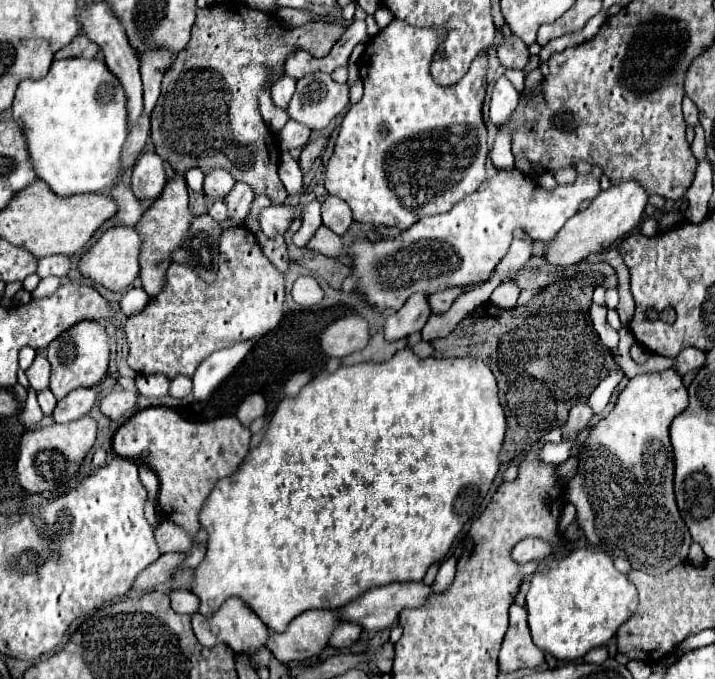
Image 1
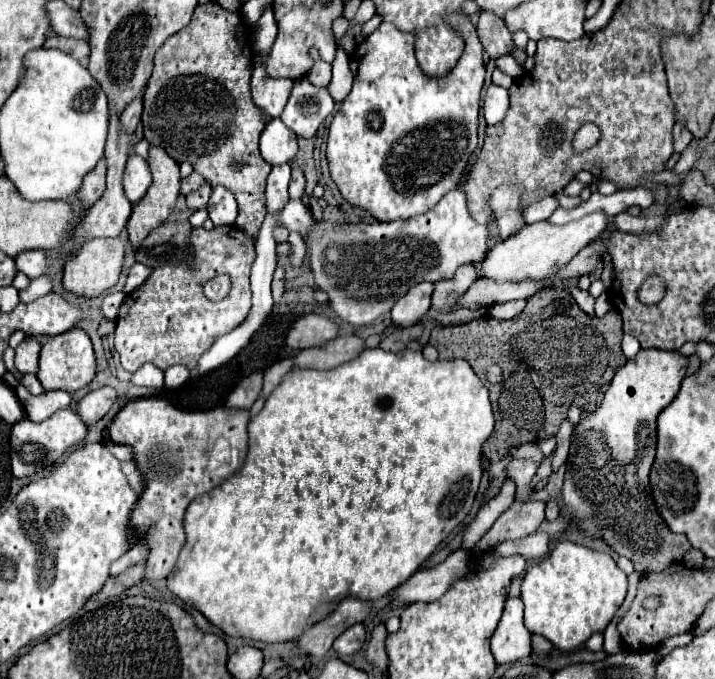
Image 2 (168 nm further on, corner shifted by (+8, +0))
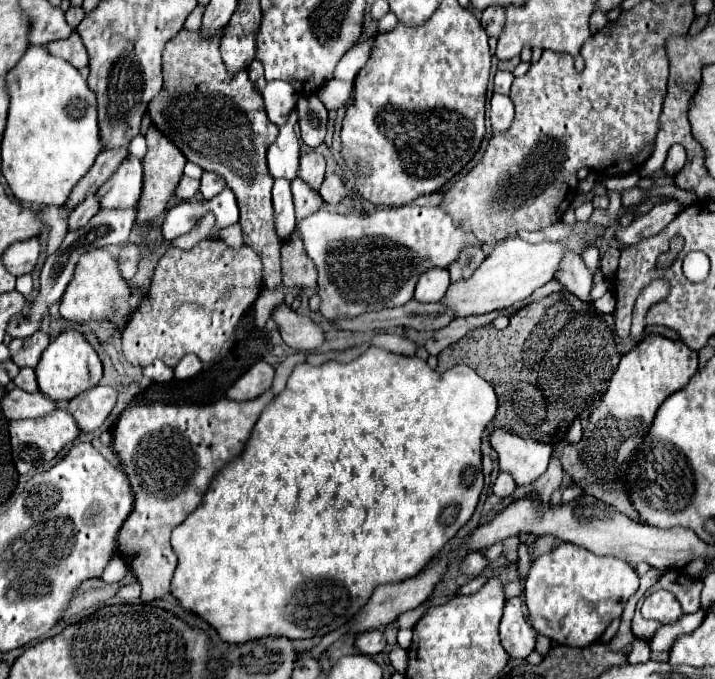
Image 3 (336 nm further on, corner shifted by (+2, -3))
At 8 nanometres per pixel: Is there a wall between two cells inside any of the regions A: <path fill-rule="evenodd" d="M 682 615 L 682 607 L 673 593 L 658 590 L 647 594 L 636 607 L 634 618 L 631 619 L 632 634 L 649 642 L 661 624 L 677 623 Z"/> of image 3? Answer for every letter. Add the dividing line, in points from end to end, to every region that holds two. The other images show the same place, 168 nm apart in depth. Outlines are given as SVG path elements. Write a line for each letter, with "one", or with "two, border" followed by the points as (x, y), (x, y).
A: two, border (640, 603), (640, 613), (648, 619), (655, 619), (660, 624)

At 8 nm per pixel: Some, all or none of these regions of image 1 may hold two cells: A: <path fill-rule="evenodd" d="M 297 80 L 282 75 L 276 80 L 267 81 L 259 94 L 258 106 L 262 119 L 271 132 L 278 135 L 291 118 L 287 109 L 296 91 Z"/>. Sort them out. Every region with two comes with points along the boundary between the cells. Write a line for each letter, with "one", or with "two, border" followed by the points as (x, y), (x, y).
A: two, border (274, 80), (270, 89), (271, 99), (279, 107), (286, 110)

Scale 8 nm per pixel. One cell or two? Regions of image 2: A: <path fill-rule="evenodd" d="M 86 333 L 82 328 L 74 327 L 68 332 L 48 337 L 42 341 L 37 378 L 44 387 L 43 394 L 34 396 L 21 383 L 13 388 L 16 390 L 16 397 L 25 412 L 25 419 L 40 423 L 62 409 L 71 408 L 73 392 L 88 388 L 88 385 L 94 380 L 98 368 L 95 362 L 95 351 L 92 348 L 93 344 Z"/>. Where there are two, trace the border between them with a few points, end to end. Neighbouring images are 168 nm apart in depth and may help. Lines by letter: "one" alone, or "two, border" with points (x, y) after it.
A: two, border (44, 391), (63, 389), (72, 393)

